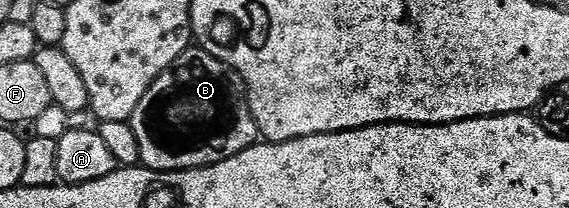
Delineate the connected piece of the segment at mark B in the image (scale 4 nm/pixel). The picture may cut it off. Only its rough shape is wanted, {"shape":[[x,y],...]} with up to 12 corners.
{"shape":[[198,46],[129,123],[140,165],[225,162],[260,139],[242,78]]}

